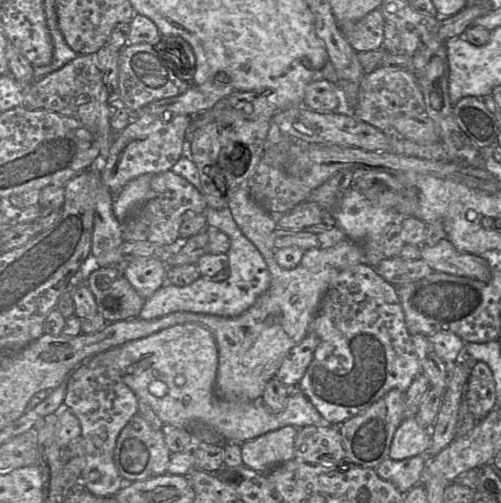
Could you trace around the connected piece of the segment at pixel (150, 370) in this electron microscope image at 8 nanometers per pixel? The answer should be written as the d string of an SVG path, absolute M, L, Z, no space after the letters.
M195 323L178 324L150 336L126 342L92 356L85 361L88 366L104 366L113 369L122 381L134 392L138 401L147 403L163 424L184 428L188 431L192 423L210 428L222 438L225 444L243 444L268 432L284 426L303 428L306 426L328 426L309 399L296 388L289 395L285 409L277 414L271 413L260 401L236 402L220 399L214 393L218 369L218 349L211 332Z

